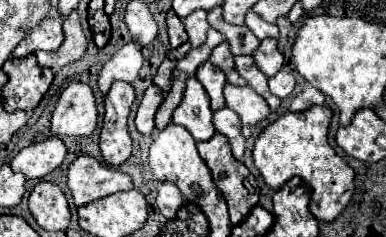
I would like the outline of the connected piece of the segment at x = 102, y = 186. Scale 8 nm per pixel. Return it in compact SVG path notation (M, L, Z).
M80 155L68 167L68 189L72 191L76 207L82 207L112 193L130 191L132 179L126 173L114 171L96 161L94 157Z

